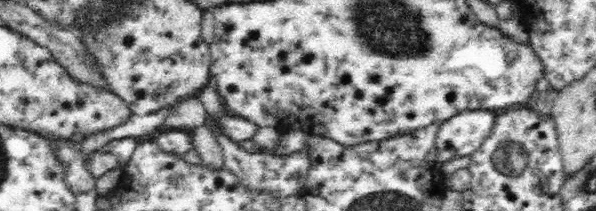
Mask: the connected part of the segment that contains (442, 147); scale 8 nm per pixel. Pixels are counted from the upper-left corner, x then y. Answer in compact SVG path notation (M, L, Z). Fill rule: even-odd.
M468 110L443 121L434 139L436 160L445 163L471 155L489 135L494 115L491 110Z

